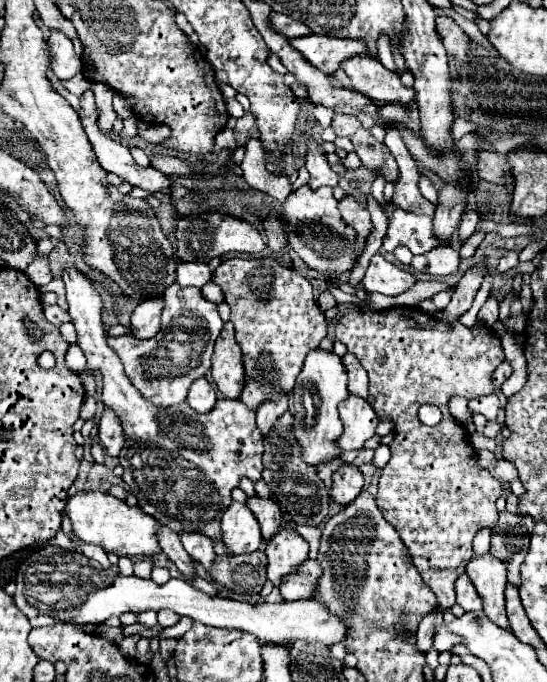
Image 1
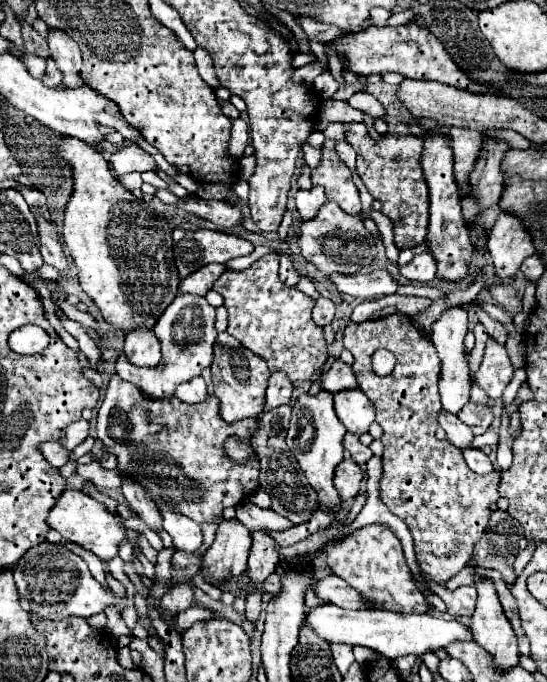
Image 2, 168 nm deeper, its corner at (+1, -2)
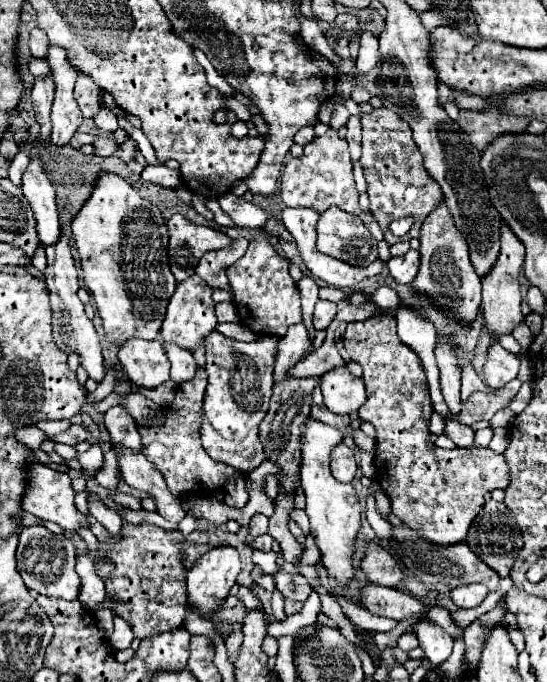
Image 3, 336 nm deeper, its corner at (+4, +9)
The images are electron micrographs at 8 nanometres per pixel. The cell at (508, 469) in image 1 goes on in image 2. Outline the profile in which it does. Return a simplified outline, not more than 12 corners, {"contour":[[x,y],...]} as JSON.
{"contour":[[480,449],[463,451],[467,465],[475,473],[494,471],[489,457]]}

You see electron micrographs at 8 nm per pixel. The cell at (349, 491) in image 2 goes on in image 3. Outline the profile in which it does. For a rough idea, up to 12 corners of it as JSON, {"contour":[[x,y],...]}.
{"contour":[[344,442],[330,454],[332,476],[352,482],[358,468],[354,450]]}

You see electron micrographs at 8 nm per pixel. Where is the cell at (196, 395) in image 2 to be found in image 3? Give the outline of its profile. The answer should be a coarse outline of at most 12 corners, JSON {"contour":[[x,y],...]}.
{"contour":[[166,344],[164,352],[172,364],[170,380],[182,384],[196,374],[192,352]]}

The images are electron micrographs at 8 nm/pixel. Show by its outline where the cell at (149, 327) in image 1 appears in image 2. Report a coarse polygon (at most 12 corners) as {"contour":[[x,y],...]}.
{"contour":[[153,329],[125,337],[125,355],[139,367],[157,365],[161,349]]}

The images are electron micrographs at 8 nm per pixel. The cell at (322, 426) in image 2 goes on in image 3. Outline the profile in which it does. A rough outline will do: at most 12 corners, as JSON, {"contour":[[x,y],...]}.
{"contour":[[308,418],[300,480],[320,560],[356,582],[360,504],[330,472],[344,434]]}

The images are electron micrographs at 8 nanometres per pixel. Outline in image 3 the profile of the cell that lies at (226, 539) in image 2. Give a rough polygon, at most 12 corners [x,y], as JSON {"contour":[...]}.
{"contour":[[236,548],[206,552],[186,576],[188,606],[222,610],[240,572]]}

